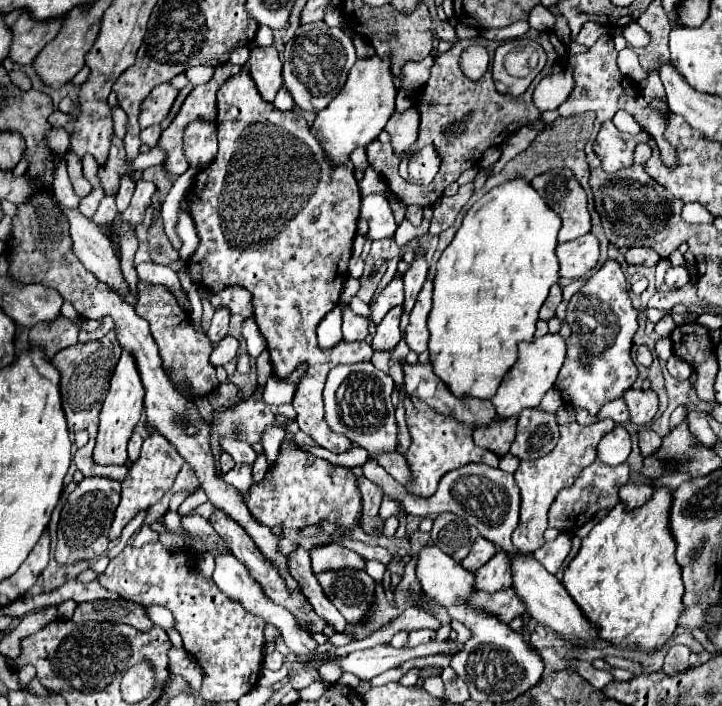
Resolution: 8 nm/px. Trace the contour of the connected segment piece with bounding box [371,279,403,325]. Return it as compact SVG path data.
M393 279L371 303L371 321L375 325L381 323L381 319L397 305L403 305L403 281Z

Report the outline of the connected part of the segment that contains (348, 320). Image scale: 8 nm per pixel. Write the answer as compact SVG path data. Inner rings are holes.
M339 303L341 311L343 311L343 339L345 341L361 341L369 335L369 321L361 315L355 315L349 305Z

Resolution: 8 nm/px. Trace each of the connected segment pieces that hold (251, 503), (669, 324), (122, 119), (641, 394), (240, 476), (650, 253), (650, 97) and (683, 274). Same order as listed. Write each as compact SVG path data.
M283 441L279 459L269 475L271 479L265 477L263 483L251 487L251 497L247 499L247 509L255 521L261 521L267 527L281 525L289 529L303 529L319 521L331 521L343 531L351 531L359 523L361 493L351 469L331 465L301 451L295 443Z
M667 315L667 317L663 317L657 325L655 325L655 333L657 333L657 337L671 337L671 331L675 329L675 321Z
M121 107L113 109L113 123L115 123L115 135L119 139L123 139L125 133L127 133L127 115L125 115L125 111Z
M629 389L625 393L625 403L631 413L631 421L635 425L645 425L651 423L655 413L657 413L657 395L653 391L635 391Z
M235 465L229 473L225 473L223 480L235 487L240 492L247 492L253 485L253 465Z
M635 247L635 249L627 249L625 263L653 267L653 265L659 263L659 255L653 249L647 249L647 247Z
M651 71L651 73L649 73L649 79L645 79L639 87L641 87L643 97L645 97L649 103L651 103L651 101L665 101L663 85L661 85L661 81L659 81L657 71Z
M669 267L667 269L667 275L665 275L665 281L671 289L679 289L683 287L687 281L689 281L689 275L687 275L687 269L685 267Z

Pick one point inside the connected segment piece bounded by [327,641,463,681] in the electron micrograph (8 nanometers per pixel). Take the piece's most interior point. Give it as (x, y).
(366, 664)

